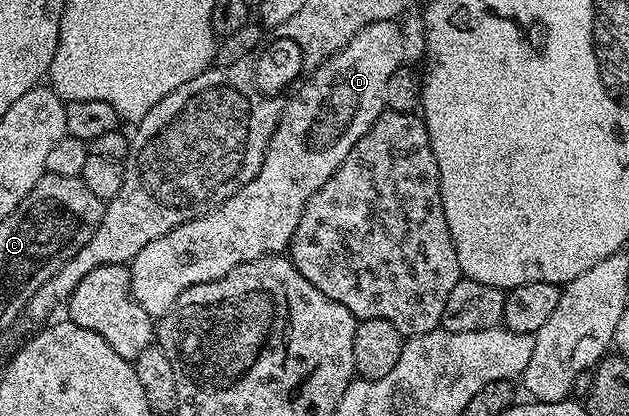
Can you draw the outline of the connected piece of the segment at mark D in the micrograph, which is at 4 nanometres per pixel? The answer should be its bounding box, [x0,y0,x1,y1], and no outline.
[129,19,405,317]

